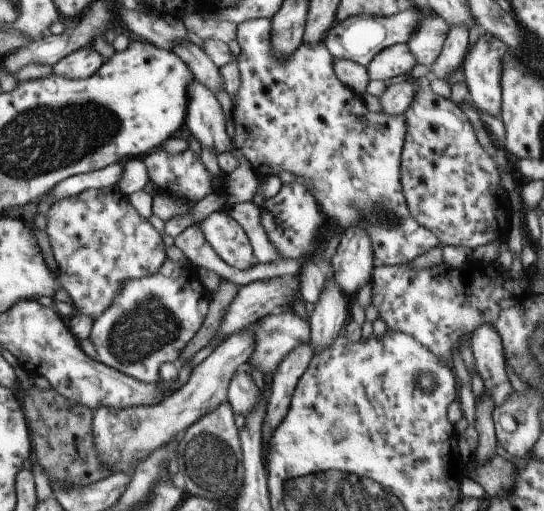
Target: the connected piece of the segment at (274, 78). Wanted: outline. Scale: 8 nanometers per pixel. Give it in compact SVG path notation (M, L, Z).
M254 19L241 22L236 25L235 40L239 44L240 52L237 55L237 69L239 72L239 88L236 96L236 105L232 105L231 119L234 127L234 136L231 138L233 146L241 152L242 156L249 162L254 170L258 183L264 178L277 175L278 172L286 170L296 177L296 180L302 180L306 190L314 197L318 210L324 216L324 220L330 218L336 222L338 230L342 233L347 229L362 229L369 238L373 260L375 264L380 265L406 265L413 261L417 256L428 252L438 244L434 234L420 226L408 210L404 195L401 191L399 181L399 162L403 145L403 138L406 132L405 120L402 115L385 115L384 113L371 113L366 109L362 98L353 90L344 86L332 70L332 56L327 51L325 44L321 41L317 45L307 45L301 42L301 45L284 62L280 63L273 57L269 49L270 21L268 19Z

